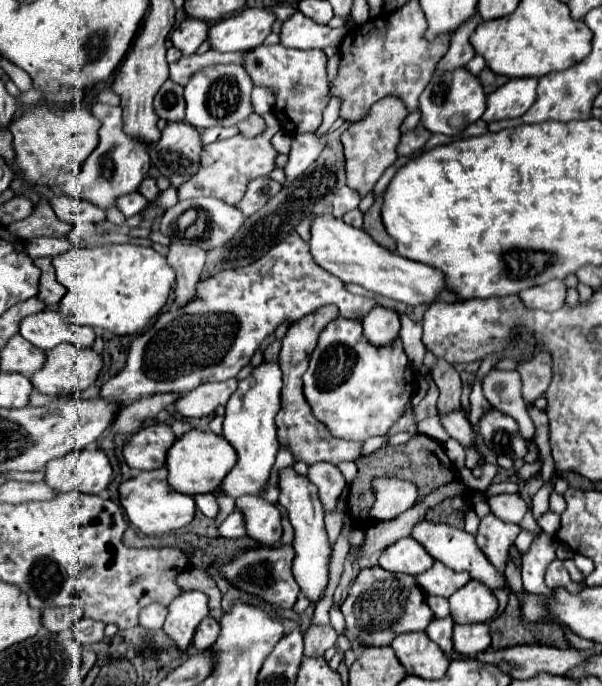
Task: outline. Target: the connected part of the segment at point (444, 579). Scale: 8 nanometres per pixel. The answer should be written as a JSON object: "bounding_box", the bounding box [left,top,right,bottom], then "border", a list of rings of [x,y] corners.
{"bounding_box":[416,562,470,598],"border":[[[434,562],[434,566],[430,570],[422,572],[420,576],[416,576],[416,582],[420,584],[420,588],[424,592],[448,598],[458,588],[468,584],[470,576],[468,576],[468,572],[454,572],[448,566],[444,566],[442,562]]]}

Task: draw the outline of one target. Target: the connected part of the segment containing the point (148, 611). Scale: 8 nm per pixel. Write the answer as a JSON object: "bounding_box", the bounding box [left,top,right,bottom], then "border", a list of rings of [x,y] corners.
{"bounding_box":[140,604,166,628],"border":[[[148,604],[140,610],[140,626],[144,628],[162,628],[166,620],[166,608],[162,604]]]}

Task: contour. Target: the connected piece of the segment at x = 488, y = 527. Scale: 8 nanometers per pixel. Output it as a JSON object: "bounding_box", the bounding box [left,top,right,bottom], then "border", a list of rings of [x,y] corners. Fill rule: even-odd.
{"bounding_box":[476,512,520,572],"border":[[[492,512],[480,520],[476,542],[478,542],[480,550],[488,556],[488,560],[492,564],[496,564],[496,568],[500,572],[504,572],[504,568],[506,568],[508,550],[514,544],[518,532],[520,532],[518,524],[502,522]]]}

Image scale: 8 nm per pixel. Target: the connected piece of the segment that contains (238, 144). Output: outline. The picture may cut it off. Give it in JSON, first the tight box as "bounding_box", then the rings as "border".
{"bounding_box":[178,112,280,204],"border":[[[272,112],[264,114],[266,120],[266,128],[262,134],[254,136],[254,138],[246,138],[242,134],[236,134],[232,138],[226,140],[218,140],[212,142],[208,146],[204,146],[202,150],[202,166],[200,170],[178,188],[178,198],[186,200],[186,198],[200,198],[200,196],[212,196],[218,200],[224,200],[226,204],[236,204],[244,192],[250,180],[258,178],[258,176],[268,176],[274,170],[274,158],[276,158],[276,150],[270,144],[270,138],[280,130],[280,122],[276,120],[276,116]]]}

